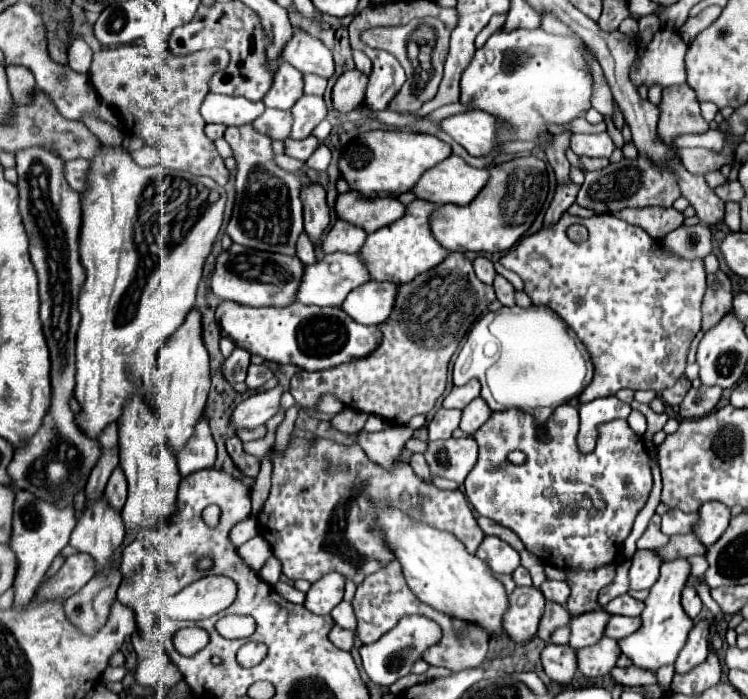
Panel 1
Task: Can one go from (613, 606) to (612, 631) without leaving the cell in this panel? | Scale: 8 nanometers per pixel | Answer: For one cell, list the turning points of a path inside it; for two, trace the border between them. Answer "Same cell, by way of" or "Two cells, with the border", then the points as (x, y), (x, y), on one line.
Two cells, with the border (611, 616), (641, 616)

